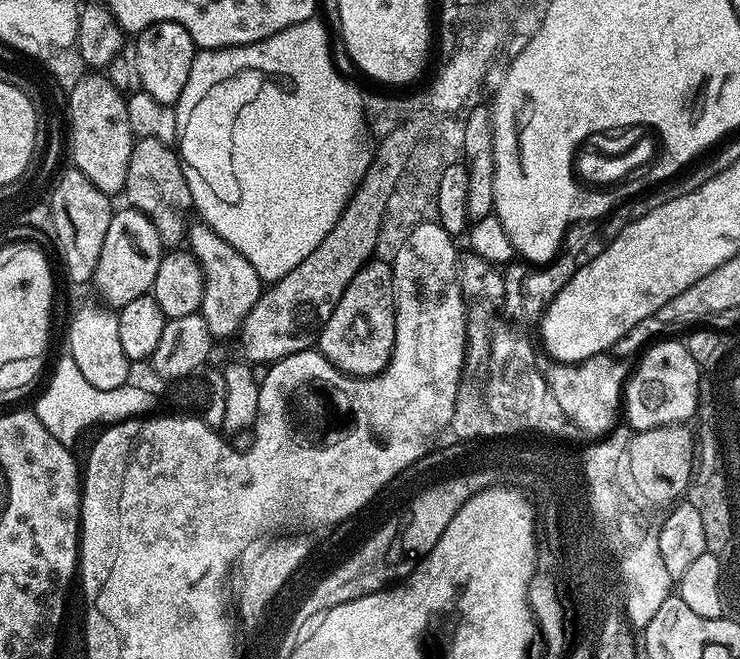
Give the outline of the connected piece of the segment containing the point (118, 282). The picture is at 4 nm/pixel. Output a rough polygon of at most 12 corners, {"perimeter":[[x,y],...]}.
{"perimeter":[[134,207],[112,213],[94,277],[116,310],[151,293],[166,245]]}

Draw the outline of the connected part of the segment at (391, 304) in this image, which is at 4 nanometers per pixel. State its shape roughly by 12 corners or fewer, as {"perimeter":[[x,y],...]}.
{"perimeter":[[387,259],[346,286],[318,350],[347,376],[376,376],[396,341]]}

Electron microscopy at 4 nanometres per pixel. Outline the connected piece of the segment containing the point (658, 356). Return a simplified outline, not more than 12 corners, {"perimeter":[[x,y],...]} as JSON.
{"perimeter":[[653,343],[624,389],[637,432],[697,415],[702,370],[687,343]]}

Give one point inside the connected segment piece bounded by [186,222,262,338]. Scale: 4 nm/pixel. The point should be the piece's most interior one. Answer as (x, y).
(231, 286)

